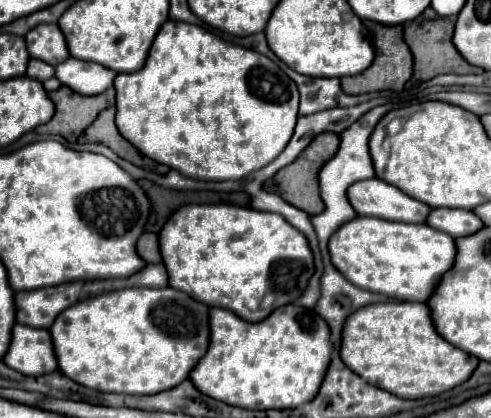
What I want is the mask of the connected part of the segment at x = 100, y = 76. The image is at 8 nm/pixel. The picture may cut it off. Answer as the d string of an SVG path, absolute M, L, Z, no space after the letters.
M70 56L66 62L60 62L56 66L56 78L78 94L94 96L94 94L102 94L112 86L116 72L102 64L84 62Z

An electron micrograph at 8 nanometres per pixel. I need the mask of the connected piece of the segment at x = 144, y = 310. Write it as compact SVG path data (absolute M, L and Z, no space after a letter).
M126 288L126 290L118 290L118 292L110 292L98 298L88 298L86 302L78 302L78 306L70 306L68 310L64 310L56 320L54 326L50 326L50 334L54 340L54 352L58 358L58 368L72 378L74 382L92 388L97 392L122 392L122 394L158 394L164 390L172 390L176 388L180 382L190 378L190 372L194 370L194 366L202 360L202 356L208 350L210 344L210 308L192 300L188 294L174 290L174 288Z

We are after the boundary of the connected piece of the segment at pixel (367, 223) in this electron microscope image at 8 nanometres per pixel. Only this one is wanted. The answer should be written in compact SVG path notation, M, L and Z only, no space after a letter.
M356 216L348 224L344 224L330 238L328 250L338 270L342 270L342 274L346 274L346 278L350 278L350 282L354 282L356 286L374 290L392 300L408 300L408 302L428 302L442 276L454 266L454 258L456 258L456 242L446 232L434 230L428 224L404 224L404 222L390 222L390 220L368 218L368 216Z

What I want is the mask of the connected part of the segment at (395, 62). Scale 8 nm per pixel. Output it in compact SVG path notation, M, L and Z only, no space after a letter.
M384 50L376 52L376 58L368 70L358 76L344 78L342 90L346 94L366 94L366 92L380 92L380 90L394 90L400 92L404 84L412 76L412 54L408 50L408 58L390 56Z

